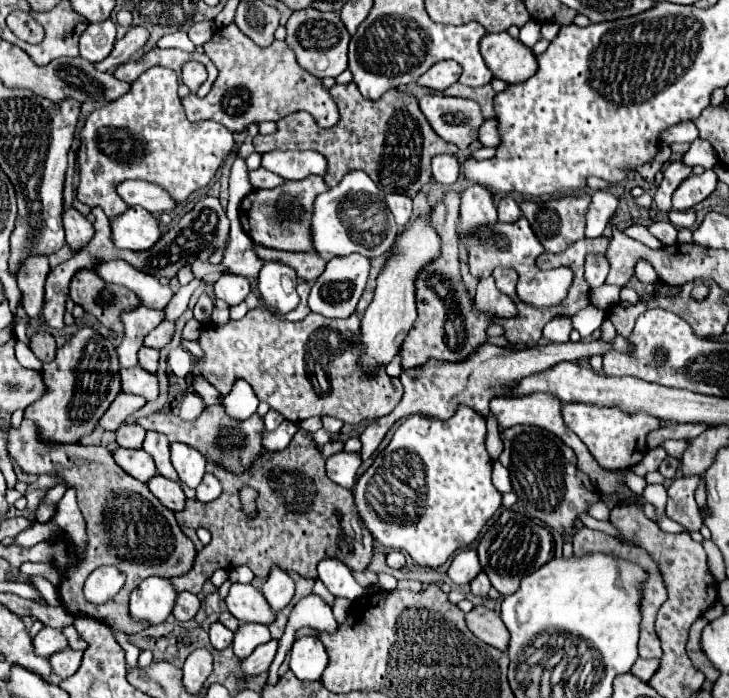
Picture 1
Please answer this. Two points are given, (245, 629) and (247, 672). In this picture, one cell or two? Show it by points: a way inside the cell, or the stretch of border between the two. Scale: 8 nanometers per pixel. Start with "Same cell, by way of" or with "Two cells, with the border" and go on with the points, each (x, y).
Two cells, with the border (241, 659), (247, 658), (258, 646), (266, 644), (271, 639)

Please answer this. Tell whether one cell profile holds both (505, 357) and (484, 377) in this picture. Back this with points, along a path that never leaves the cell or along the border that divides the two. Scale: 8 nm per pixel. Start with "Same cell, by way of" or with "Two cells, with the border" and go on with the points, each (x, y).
Same cell, by way of (492, 365)

